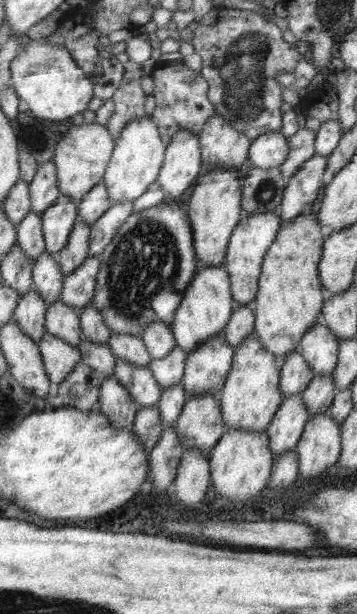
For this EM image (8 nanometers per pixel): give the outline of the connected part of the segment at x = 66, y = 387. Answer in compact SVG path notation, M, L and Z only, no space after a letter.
M76 362L72 372L57 384L57 394L63 397L64 406L81 411L98 409L101 379L92 368Z

